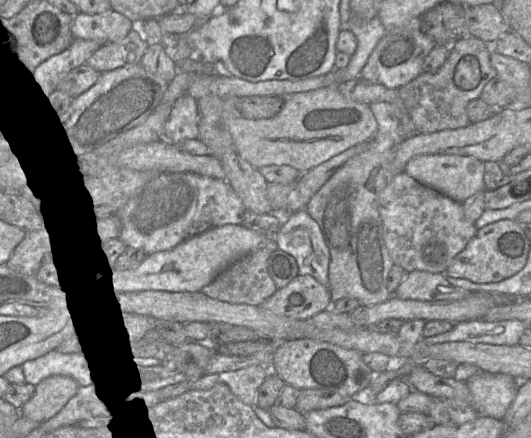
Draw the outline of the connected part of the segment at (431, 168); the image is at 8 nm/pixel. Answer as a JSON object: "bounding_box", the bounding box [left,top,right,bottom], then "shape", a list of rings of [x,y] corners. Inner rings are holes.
{"bounding_box":[405,154,484,203],"shape":[[[425,154],[412,158],[405,172],[419,183],[430,187],[454,201],[463,203],[475,193],[484,190],[484,162],[470,156]]]}

